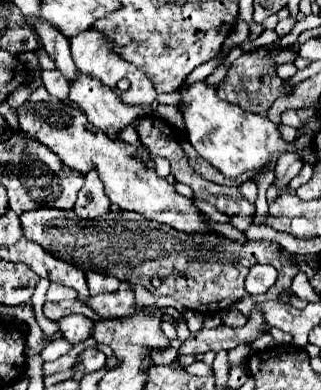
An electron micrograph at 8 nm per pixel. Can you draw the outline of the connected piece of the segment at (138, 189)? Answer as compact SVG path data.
M43 85L31 93L31 97L17 109L17 113L19 129L25 135L37 137L43 145L49 145L49 149L53 149L53 153L57 153L65 165L83 175L89 173L89 169L97 169L111 203L119 205L121 209L137 211L147 219L169 225L187 235L191 233L197 233L201 237L219 235L207 223L209 217L195 207L193 199L179 195L173 189L173 185L167 179L157 177L153 169L145 169L145 159L149 159L149 153L145 149L109 141L105 133L101 133L101 129L87 121L83 111L73 109L67 103L61 103Z

